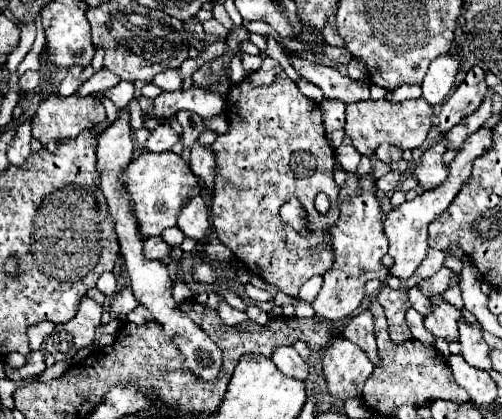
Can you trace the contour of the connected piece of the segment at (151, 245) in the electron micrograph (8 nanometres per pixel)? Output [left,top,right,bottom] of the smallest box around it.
[144,236,170,260]

